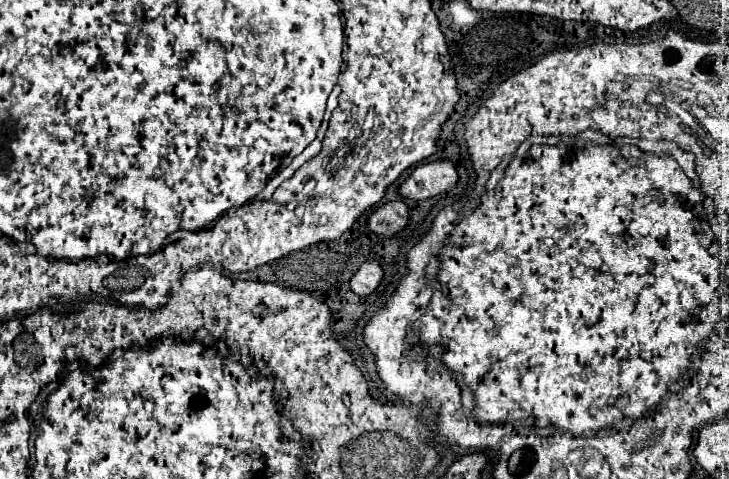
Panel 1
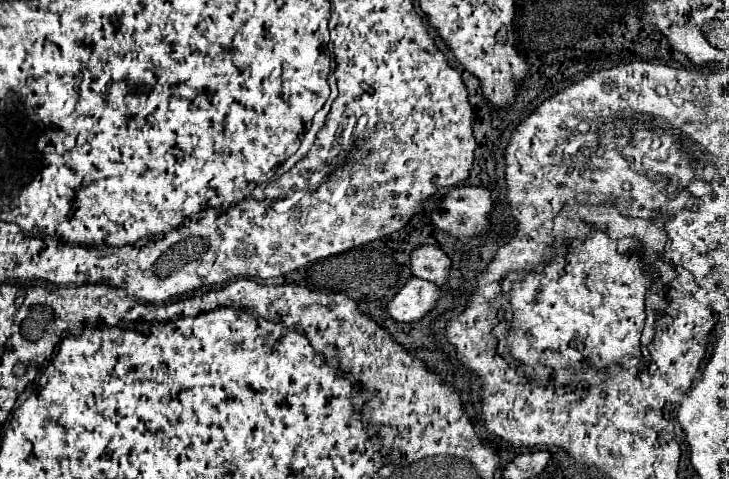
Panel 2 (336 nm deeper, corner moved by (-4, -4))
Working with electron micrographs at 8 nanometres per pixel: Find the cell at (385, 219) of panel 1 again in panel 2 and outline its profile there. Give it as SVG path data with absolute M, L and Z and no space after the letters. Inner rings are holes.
M422 245L412 253L412 275L432 281L434 285L444 285L450 277L450 259L440 247Z

